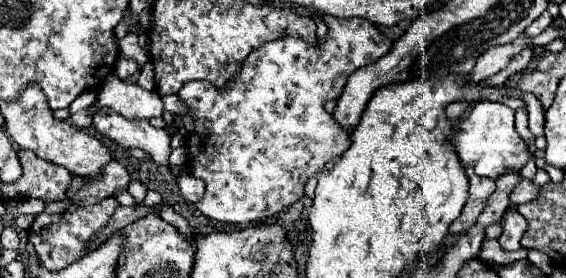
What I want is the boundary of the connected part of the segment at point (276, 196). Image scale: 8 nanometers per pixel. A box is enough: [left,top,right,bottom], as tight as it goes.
[179,16,391,224]

